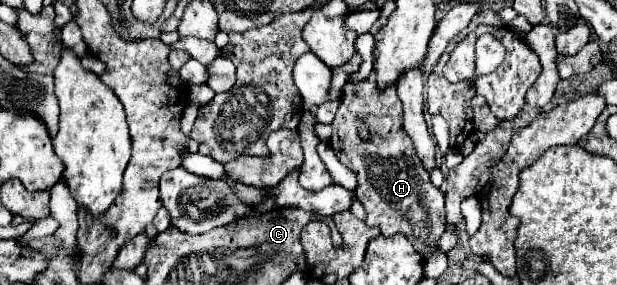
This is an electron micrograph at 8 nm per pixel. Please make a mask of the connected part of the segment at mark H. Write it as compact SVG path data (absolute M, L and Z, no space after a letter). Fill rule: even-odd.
M376 75L364 81L346 81L340 97L340 107L332 121L332 137L328 139L328 145L340 163L344 163L358 177L356 197L366 209L364 223L378 225L386 237L404 233L418 251L434 251L438 237L446 229L444 195L438 187L432 185L412 139L402 129L402 103L394 87L378 91L374 77ZM358 125L368 125L368 141L360 139Z

